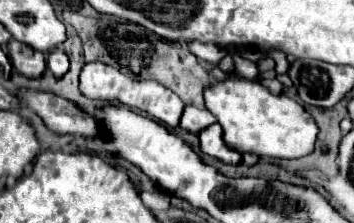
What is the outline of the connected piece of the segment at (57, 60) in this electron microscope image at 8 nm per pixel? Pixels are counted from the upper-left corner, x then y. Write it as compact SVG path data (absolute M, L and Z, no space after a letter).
M57 47L57 49L53 49L53 51L49 53L49 57L47 57L47 67L51 69L51 73L53 73L55 77L63 77L63 75L69 71L69 59L67 59L67 55L65 55L65 51L63 51L61 47Z

